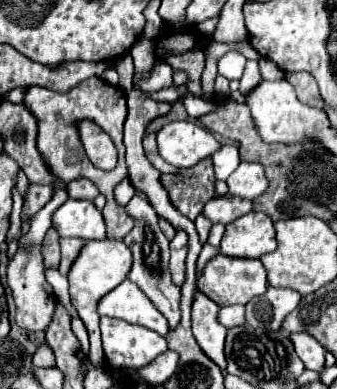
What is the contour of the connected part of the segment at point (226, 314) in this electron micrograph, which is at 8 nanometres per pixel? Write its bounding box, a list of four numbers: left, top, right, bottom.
[219,305,245,329]

